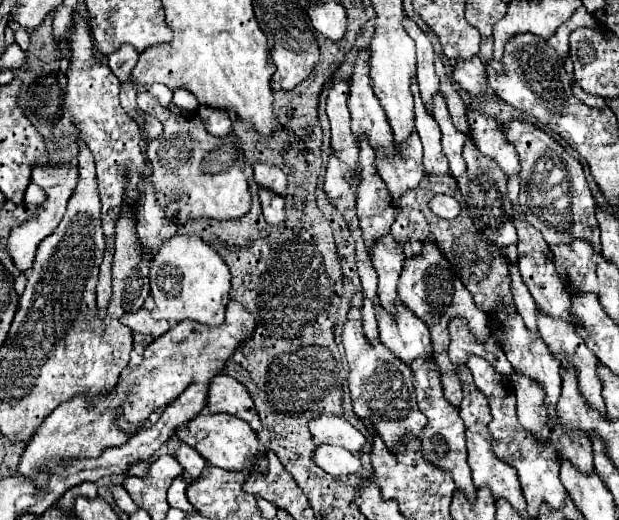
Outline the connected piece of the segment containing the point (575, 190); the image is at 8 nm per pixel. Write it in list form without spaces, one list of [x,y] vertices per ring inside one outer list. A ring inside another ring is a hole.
[[[511,121],[503,127],[503,131],[507,141],[515,145],[521,161],[519,205],[527,221],[543,233],[547,245],[569,245],[575,239],[583,239],[593,245],[595,253],[599,253],[601,243],[595,219],[595,201],[585,181],[583,165],[569,155],[557,139],[531,123]]]

